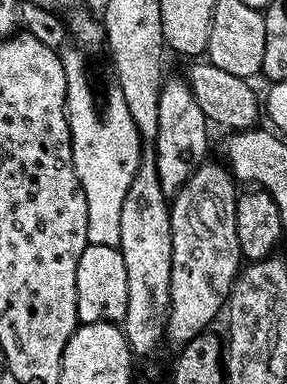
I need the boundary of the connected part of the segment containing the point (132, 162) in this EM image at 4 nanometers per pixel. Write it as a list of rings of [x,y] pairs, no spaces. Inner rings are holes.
[[[72,49],[61,54],[63,72],[67,76],[65,115],[71,132],[73,167],[79,188],[87,200],[87,240],[90,246],[107,244],[120,247],[119,215],[123,212],[123,196],[127,196],[127,188],[131,188],[131,180],[139,168],[143,143],[121,93],[113,92],[101,114],[97,98],[89,87],[89,70],[81,55],[84,53],[80,49]]]

